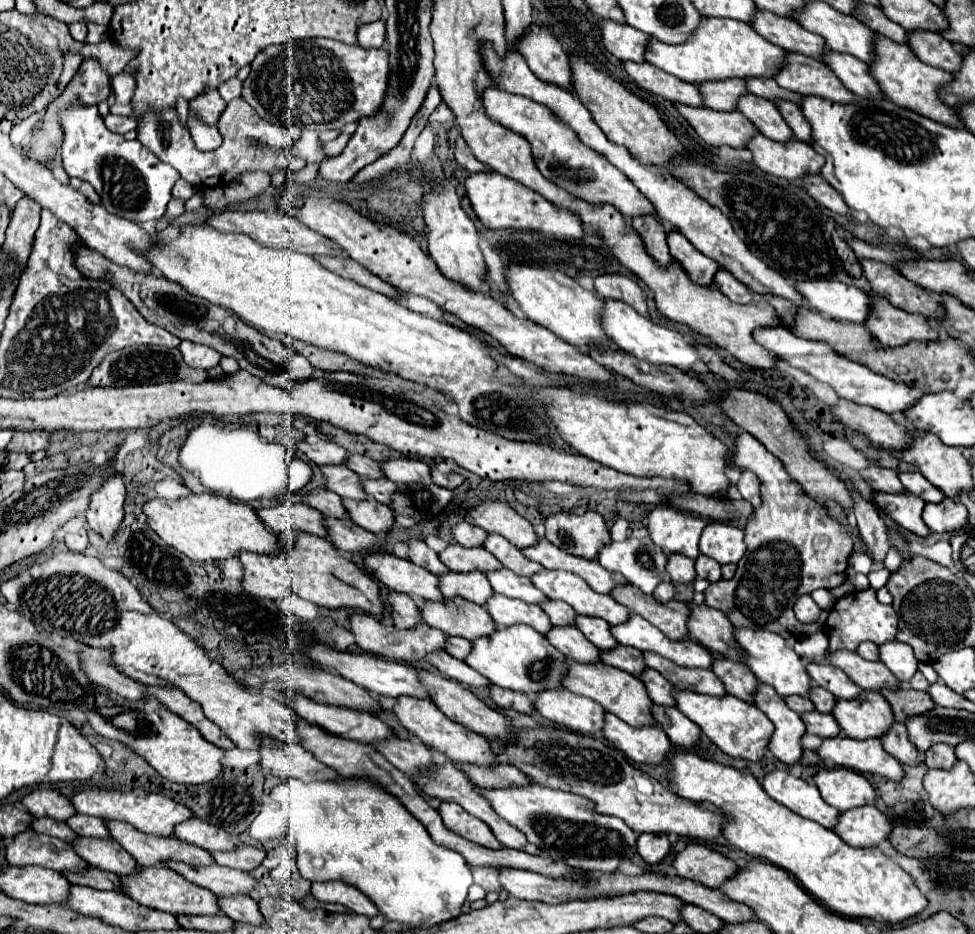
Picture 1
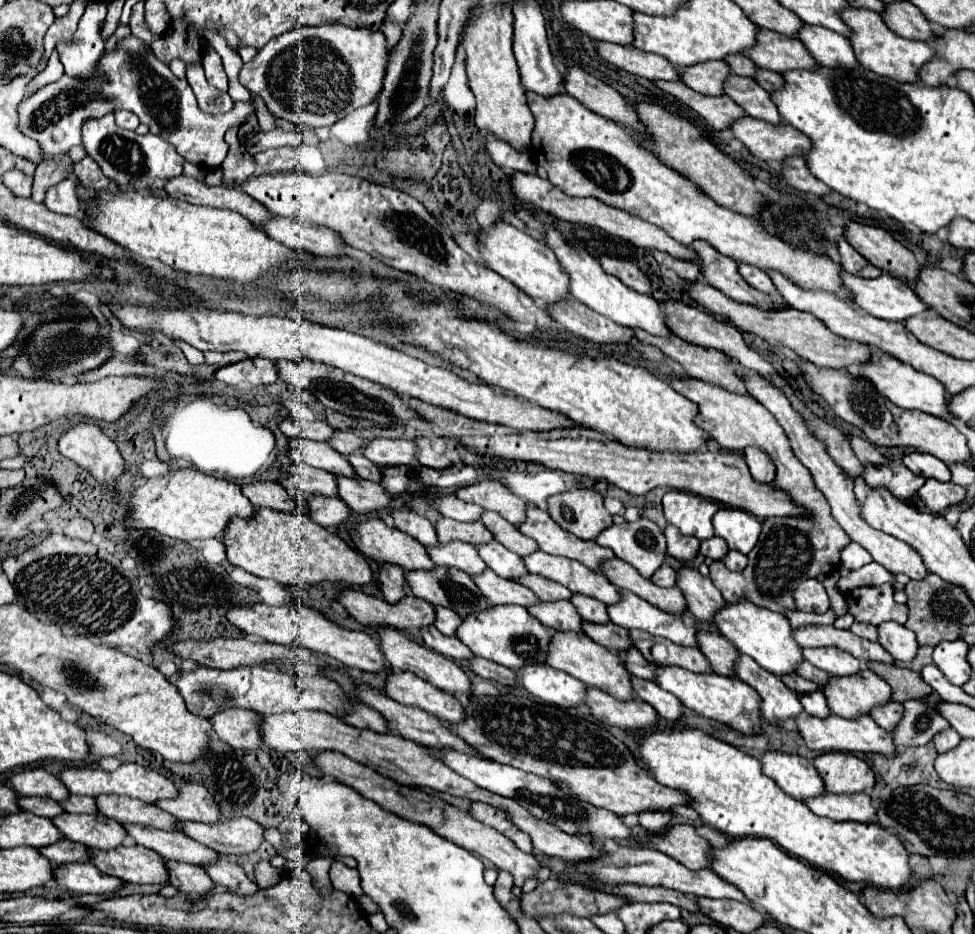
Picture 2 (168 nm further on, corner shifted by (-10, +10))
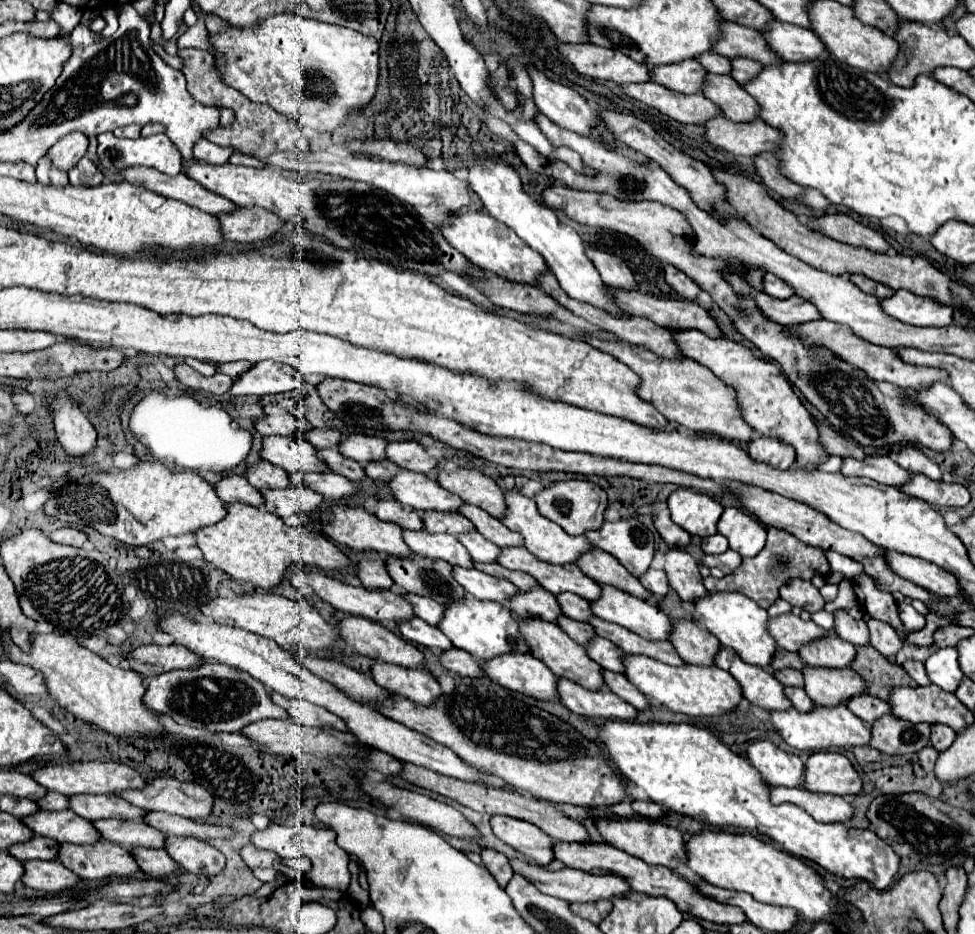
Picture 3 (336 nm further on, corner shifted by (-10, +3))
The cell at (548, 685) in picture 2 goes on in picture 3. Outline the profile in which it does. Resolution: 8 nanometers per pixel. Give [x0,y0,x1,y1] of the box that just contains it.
[482,655,560,701]

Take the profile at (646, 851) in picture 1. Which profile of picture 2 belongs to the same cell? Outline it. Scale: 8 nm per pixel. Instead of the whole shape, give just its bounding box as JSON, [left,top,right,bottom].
[638,810,672,834]

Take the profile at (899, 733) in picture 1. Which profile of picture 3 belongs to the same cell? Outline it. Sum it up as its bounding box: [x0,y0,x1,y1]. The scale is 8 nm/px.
[846,695,892,725]

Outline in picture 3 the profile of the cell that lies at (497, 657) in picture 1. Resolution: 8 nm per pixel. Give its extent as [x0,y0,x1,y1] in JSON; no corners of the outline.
[438,595,530,661]

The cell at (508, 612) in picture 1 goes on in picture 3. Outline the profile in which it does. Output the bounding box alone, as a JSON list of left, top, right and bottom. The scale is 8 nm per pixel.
[454,567,518,603]

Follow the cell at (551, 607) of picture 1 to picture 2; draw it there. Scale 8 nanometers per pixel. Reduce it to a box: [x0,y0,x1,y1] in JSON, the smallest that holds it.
[516,574,572,602]

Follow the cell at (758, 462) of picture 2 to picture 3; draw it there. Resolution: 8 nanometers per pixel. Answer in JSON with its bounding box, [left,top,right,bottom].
[748,435,794,471]

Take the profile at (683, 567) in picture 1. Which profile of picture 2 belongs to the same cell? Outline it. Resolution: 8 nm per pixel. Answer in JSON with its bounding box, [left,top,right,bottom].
[664,524,700,562]

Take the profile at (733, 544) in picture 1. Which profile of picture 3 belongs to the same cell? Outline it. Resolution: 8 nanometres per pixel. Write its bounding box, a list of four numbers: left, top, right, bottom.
[718,507,766,557]

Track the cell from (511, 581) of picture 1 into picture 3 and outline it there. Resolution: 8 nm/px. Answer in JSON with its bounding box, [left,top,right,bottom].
[458,533,500,563]

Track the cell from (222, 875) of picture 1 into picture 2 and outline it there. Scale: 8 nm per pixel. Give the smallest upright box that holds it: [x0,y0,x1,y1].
[124,826,220,866]

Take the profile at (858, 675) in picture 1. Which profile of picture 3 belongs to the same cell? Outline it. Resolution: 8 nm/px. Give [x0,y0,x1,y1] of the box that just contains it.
[768,613,830,651]

